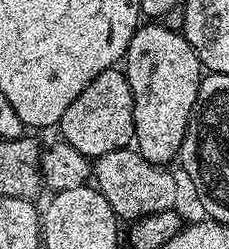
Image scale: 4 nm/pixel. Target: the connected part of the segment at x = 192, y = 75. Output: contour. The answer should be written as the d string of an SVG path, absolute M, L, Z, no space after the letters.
M144 22L141 23L140 27L137 28L136 32L130 38L130 46L127 52L124 53L122 61L122 71L124 75L128 77L128 81L130 82L130 94L134 98L134 147L136 151L140 152L142 158L146 158L151 164L161 166L171 165L171 160L173 163L180 155L180 147L186 138L186 130L188 129L188 123L192 117L192 111L194 110L194 102L198 98L198 90L200 89L202 79L202 65L198 54L194 54L190 42L186 42L183 31L167 28L162 22Z

